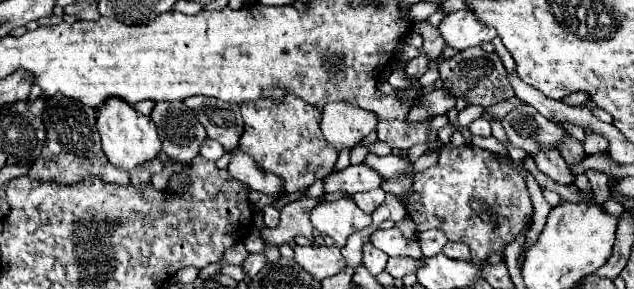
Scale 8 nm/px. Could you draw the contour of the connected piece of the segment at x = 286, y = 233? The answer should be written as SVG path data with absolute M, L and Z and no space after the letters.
M325 194L319 196L319 198L311 198L311 196L305 196L301 200L293 200L289 204L283 206L281 210L281 222L277 228L265 228L263 222L261 222L261 212L257 214L257 224L261 226L261 234L267 242L267 248L265 248L265 256L269 258L269 262L275 262L279 260L279 252L277 252L277 246L283 244L283 242L293 242L297 236L305 236L309 240L313 240L311 236L311 222L309 222L309 214L311 210L321 204L325 200Z

